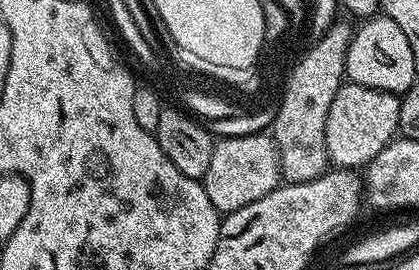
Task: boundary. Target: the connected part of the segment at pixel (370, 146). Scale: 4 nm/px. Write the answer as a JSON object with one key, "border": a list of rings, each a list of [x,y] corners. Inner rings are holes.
{"border":[[[352,82],[342,83],[335,94],[335,102],[331,102],[331,110],[327,110],[327,154],[330,165],[341,170],[361,170],[369,164],[398,135],[400,99],[392,92],[380,92],[367,86],[359,86]]]}

